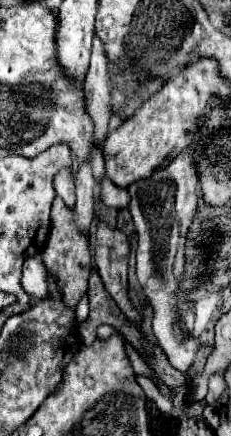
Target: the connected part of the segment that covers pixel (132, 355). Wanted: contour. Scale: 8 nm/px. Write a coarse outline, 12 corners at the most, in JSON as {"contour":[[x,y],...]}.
{"contour":[[127,341],[125,347],[136,374],[147,377],[155,372]]}

